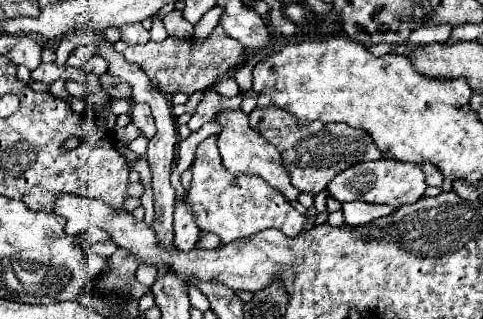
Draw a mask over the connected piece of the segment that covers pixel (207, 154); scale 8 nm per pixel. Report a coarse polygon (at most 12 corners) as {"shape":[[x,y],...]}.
{"shape":[[215,135],[199,143],[185,199],[203,233],[223,243],[297,213],[257,175],[229,173]]}

